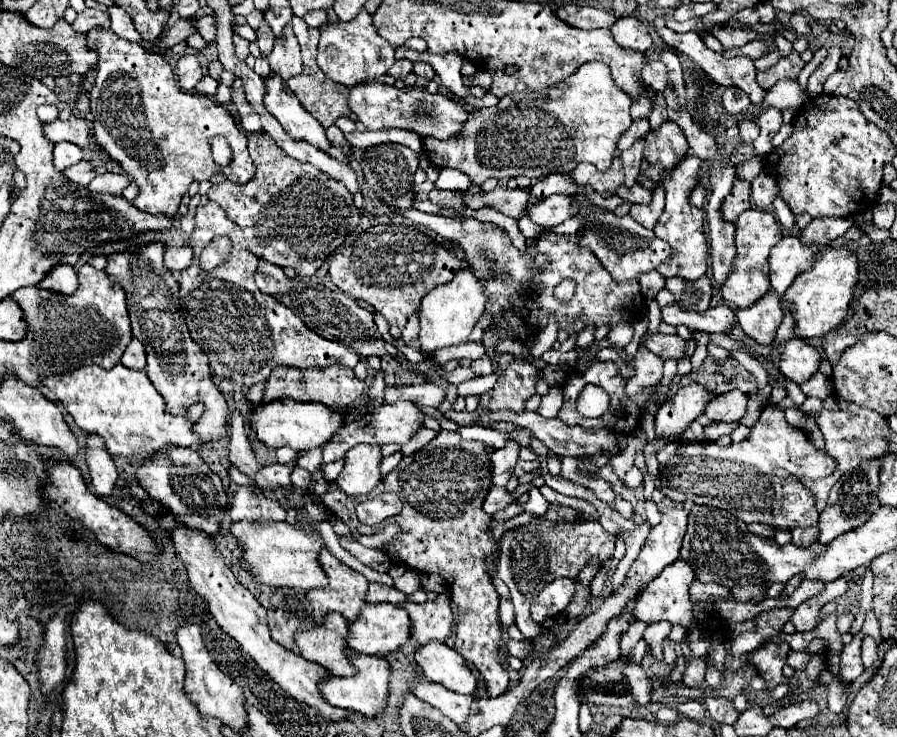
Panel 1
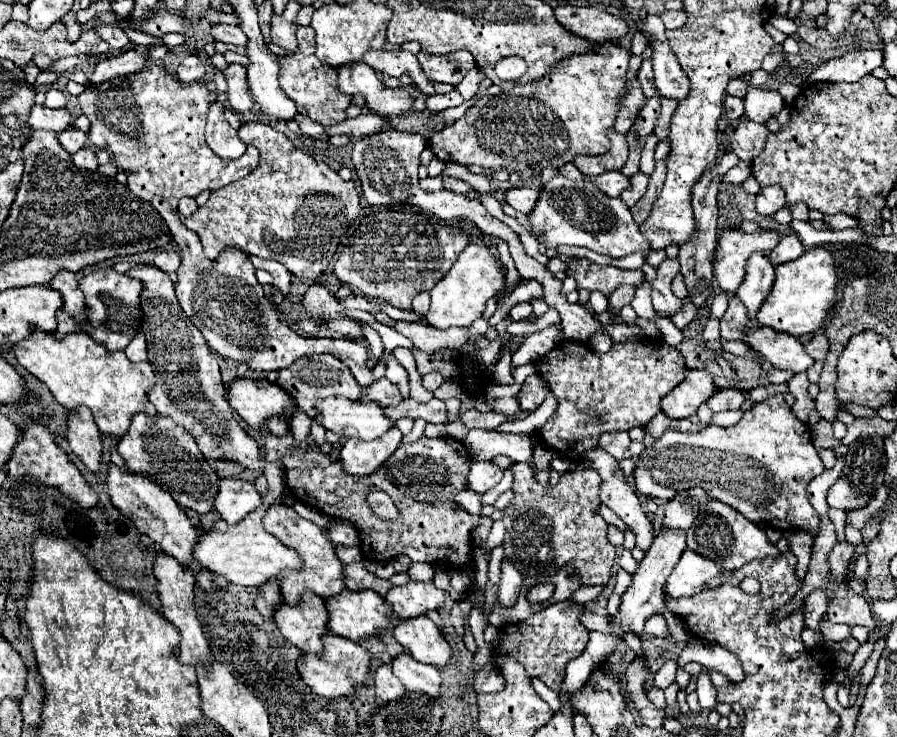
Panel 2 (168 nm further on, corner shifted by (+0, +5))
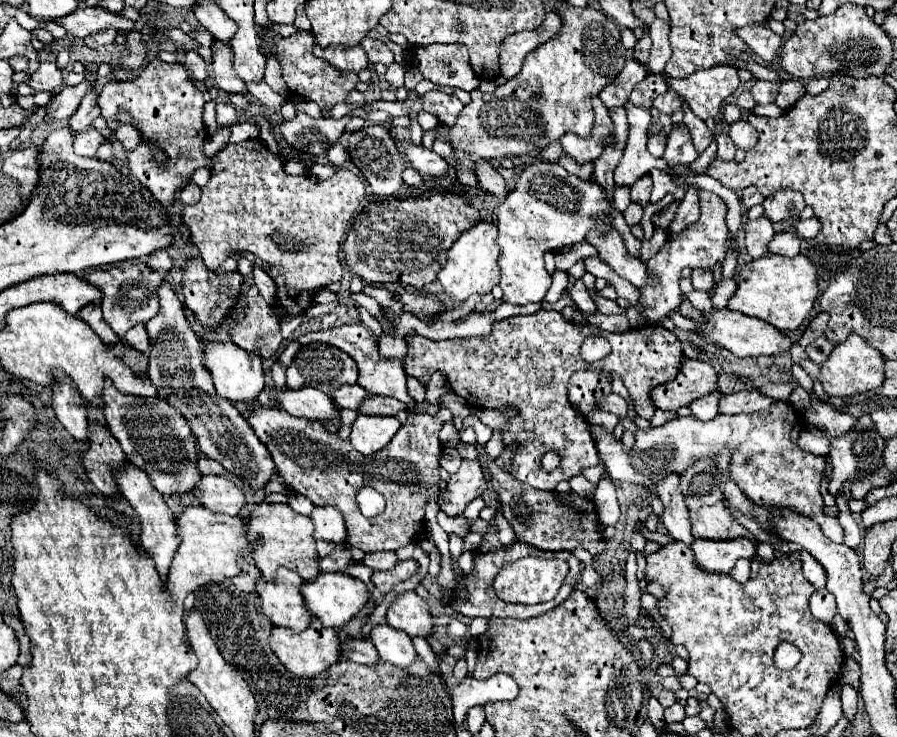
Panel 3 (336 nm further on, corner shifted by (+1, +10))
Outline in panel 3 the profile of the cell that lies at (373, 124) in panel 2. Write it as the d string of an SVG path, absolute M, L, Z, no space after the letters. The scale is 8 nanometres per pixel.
M297 113L293 121L285 121L279 129L291 147L319 155L325 153L325 149L341 137L349 121L351 115L345 115L343 119L311 119L305 113Z

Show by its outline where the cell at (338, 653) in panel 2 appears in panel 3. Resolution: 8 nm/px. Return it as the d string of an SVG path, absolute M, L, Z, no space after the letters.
M313 619L311 625L301 631L289 631L285 627L273 627L271 631L271 649L275 651L275 655L279 657L279 661L297 677L305 677L305 679L315 679L317 675L325 673L331 665L339 663L341 659L341 639L337 635L335 629L327 629L319 623L319 619Z

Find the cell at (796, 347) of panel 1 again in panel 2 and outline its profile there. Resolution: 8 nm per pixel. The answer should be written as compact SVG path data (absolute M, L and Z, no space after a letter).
M748 322L742 342L758 352L764 360L768 360L776 370L790 370L798 374L810 368L814 362L804 352L804 346L796 336L788 336L786 332L780 334L772 328L760 328Z

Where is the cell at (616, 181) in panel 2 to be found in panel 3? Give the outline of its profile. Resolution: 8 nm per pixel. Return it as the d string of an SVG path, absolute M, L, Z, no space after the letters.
M563 155L559 165L563 165L571 175L576 175L583 180L588 180L593 176L594 173L594 163L588 162L583 165L578 165L575 163L575 159L571 159L569 155Z

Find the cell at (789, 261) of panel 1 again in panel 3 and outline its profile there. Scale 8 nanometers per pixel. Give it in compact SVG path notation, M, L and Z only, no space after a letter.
M783 231L777 233L775 239L769 243L769 251L775 255L785 255L785 257L795 257L799 253L799 237L795 231Z

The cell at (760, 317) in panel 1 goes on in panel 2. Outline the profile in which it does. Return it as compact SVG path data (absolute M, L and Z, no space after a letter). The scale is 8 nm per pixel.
M754 252L746 264L746 276L736 296L746 304L748 318L756 324L756 312L764 304L774 282L774 266L768 260L768 252Z

